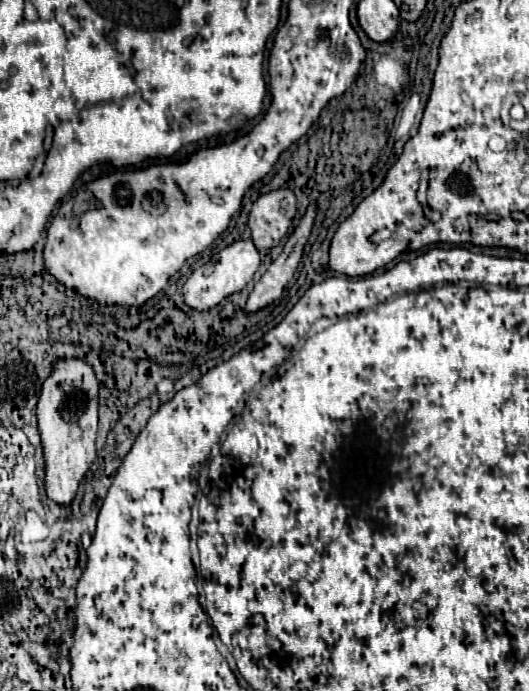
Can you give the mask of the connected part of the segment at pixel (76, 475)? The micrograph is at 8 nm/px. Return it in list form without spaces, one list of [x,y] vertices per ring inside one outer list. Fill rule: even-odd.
[[[59,360],[43,384],[37,404],[37,428],[45,458],[45,492],[57,504],[69,504],[79,488],[81,478],[93,464],[97,434],[97,400],[99,382],[85,360]]]

